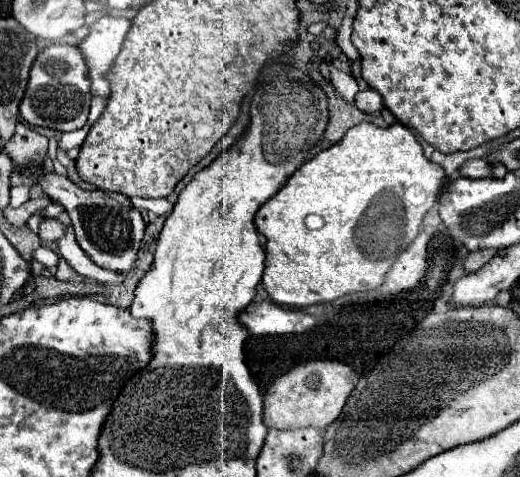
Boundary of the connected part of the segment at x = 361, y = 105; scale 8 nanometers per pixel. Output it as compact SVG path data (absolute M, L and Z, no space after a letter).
M366 90L366 92L358 92L354 98L354 106L362 112L378 112L384 108L382 96L376 90Z

